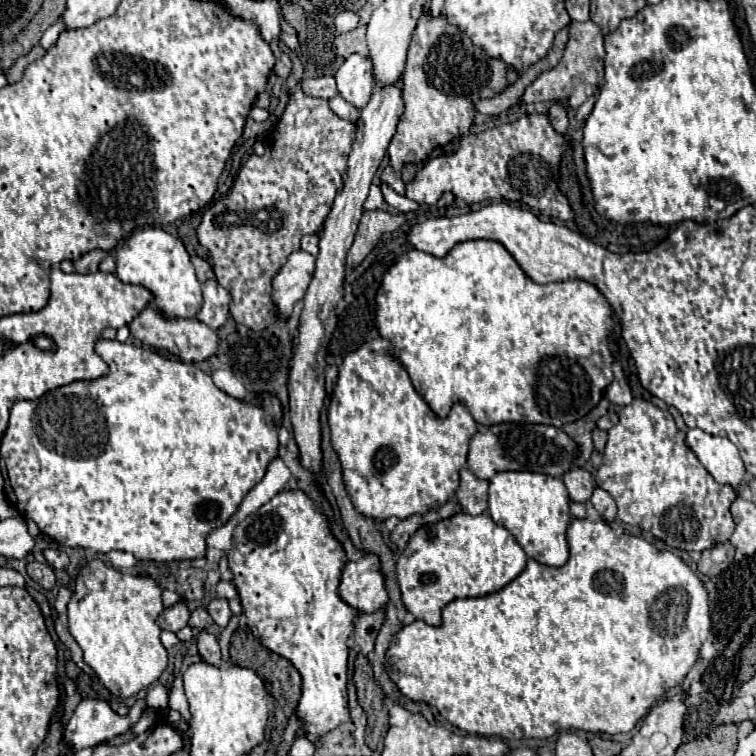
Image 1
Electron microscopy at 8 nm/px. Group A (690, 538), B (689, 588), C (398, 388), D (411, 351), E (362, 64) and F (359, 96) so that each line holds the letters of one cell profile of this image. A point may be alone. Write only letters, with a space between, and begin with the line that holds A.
A
B
C
D
E F

